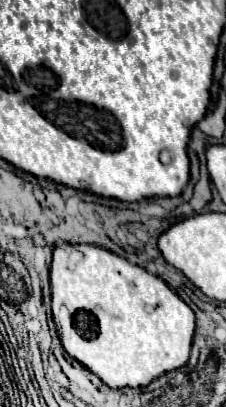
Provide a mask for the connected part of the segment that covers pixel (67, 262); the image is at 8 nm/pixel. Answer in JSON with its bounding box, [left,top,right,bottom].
[50,244,196,388]

